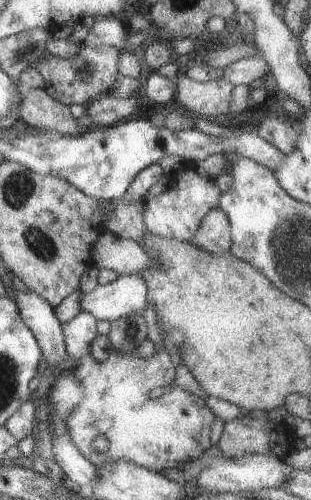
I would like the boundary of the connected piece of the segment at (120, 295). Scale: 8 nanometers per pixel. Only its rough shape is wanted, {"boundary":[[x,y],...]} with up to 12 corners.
{"boundary":[[137,272],[97,285],[79,309],[110,322],[142,315],[145,283]]}

